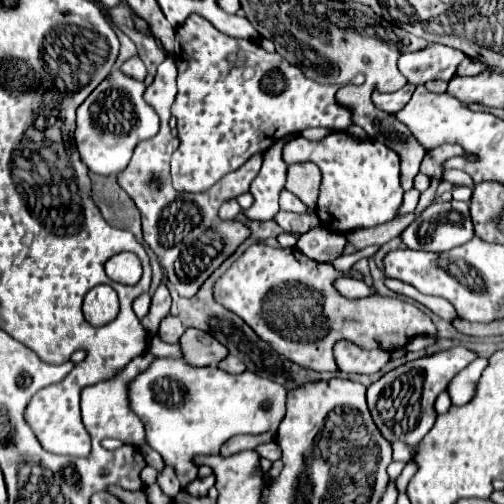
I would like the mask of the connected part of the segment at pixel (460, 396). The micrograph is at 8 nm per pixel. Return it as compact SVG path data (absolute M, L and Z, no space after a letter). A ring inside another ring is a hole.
M477 358L475 362L471 362L463 372L459 372L447 386L447 392L451 396L452 404L455 406L463 406L467 404L473 396L475 396L475 388L479 382L479 376L483 372L483 368L487 366L485 358Z

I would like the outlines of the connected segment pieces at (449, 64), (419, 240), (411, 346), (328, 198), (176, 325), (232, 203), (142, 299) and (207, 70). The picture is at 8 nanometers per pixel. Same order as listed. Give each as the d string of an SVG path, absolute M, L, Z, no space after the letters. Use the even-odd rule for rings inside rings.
M429 44L425 50L403 54L399 58L399 70L409 82L417 86L437 78L451 80L463 58L465 54L459 54L449 46Z
M433 202L429 208L421 212L419 218L415 218L403 232L401 240L411 250L427 250L427 252L447 252L459 244L465 244L473 238L473 222L469 214L467 202Z
M417 336L417 338L413 338L413 340L407 344L407 350L409 350L409 352L417 352L417 350L427 348L427 346L433 346L435 342L437 342L437 338L421 338L421 336Z
M333 132L321 142L309 142L303 136L297 136L285 144L283 156L287 165L311 160L321 168L323 182L317 206L321 226L345 234L395 218L403 198L403 188L399 184L399 156L385 144L375 140L361 142L347 132Z
M167 316L163 322L161 322L161 328L159 328L159 338L169 342L169 344L177 344L179 338L183 336L183 324L177 316Z
M235 198L227 200L227 202L221 206L221 210L219 210L219 214L221 214L225 220L233 220L239 212L241 212L241 206L239 206L239 202L237 202Z
M141 294L141 296L133 302L133 310L135 310L135 314L137 314L139 318L147 316L149 306L151 306L151 296L149 296L149 294Z
M191 14L183 26L177 28L177 34L175 34L175 52L173 52L173 58L175 58L175 64L177 64L177 70L179 70L179 76L177 76L177 98L175 98L175 104L173 104L173 116L177 118L177 130L179 130L179 140L181 140L181 146L177 148L177 152L173 154L171 158L171 176L173 176L173 186L175 190L179 192L203 192L207 188L211 188L217 180L221 180L225 174L229 174L231 170L237 170L239 166L243 166L243 162L247 162L253 154L261 154L265 152L277 138L285 138L293 132L301 132L305 128L313 128L313 126L325 126L325 128L335 128L335 130L341 130L341 128L349 128L351 126L351 114L349 110L345 110L343 106L337 104L335 100L335 86L323 86L323 84L317 84L315 80L309 80L297 66L289 64L287 60L283 60L277 52L269 54L267 50L261 48L259 42L255 40L239 40L239 38L231 38L223 32L219 32L209 20L205 20L203 16L199 14Z

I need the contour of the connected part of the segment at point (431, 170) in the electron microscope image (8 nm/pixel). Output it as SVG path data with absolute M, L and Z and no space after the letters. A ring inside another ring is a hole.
M439 146L439 148L433 148L431 152L425 154L425 158L421 162L421 172L427 174L429 178L441 178L443 176L443 162L447 158L461 156L461 154L463 154L463 148L459 148L459 146Z

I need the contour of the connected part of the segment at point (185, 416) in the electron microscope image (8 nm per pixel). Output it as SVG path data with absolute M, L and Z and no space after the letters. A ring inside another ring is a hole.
M157 358L149 370L139 374L129 384L129 400L131 410L143 420L143 426L147 428L147 442L153 450L157 450L163 456L163 462L167 466L173 466L181 486L185 488L191 480L197 478L197 466L193 464L193 456L197 454L219 454L219 448L237 434L259 434L267 430L277 430L283 414L285 414L285 400L287 390L267 378L261 378L253 372L243 374L229 374L217 366L189 366L185 360L177 358ZM269 400L271 408L263 410L261 402Z

